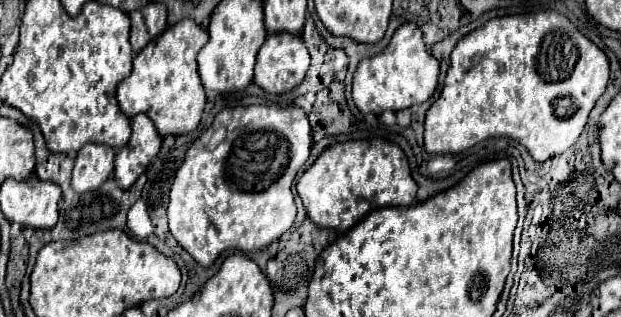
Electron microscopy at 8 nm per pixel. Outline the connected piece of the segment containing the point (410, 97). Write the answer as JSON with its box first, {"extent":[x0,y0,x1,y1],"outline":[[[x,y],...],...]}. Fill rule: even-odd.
{"extent":[352,22,440,114],"outline":[[[408,22],[394,32],[384,52],[364,58],[358,64],[354,72],[352,98],[356,108],[364,114],[368,112],[382,114],[384,110],[398,112],[402,108],[412,108],[416,104],[426,102],[438,86],[438,74],[440,74],[440,64],[424,46],[420,28],[414,22],[412,24]]]}

